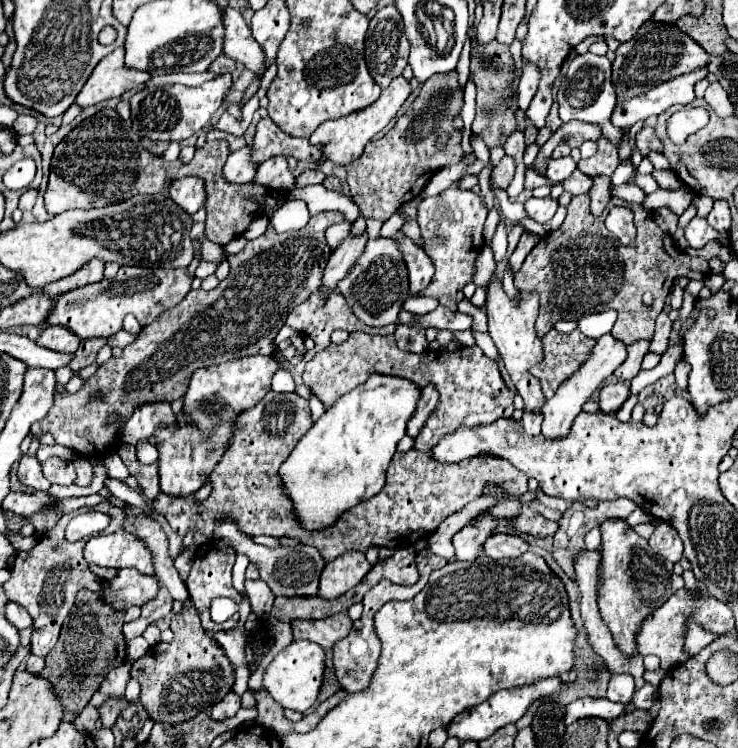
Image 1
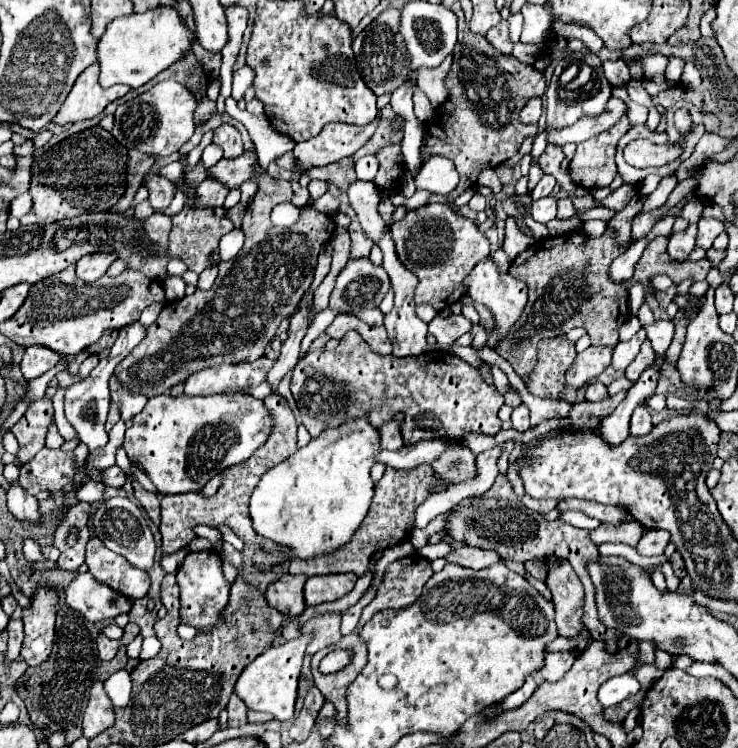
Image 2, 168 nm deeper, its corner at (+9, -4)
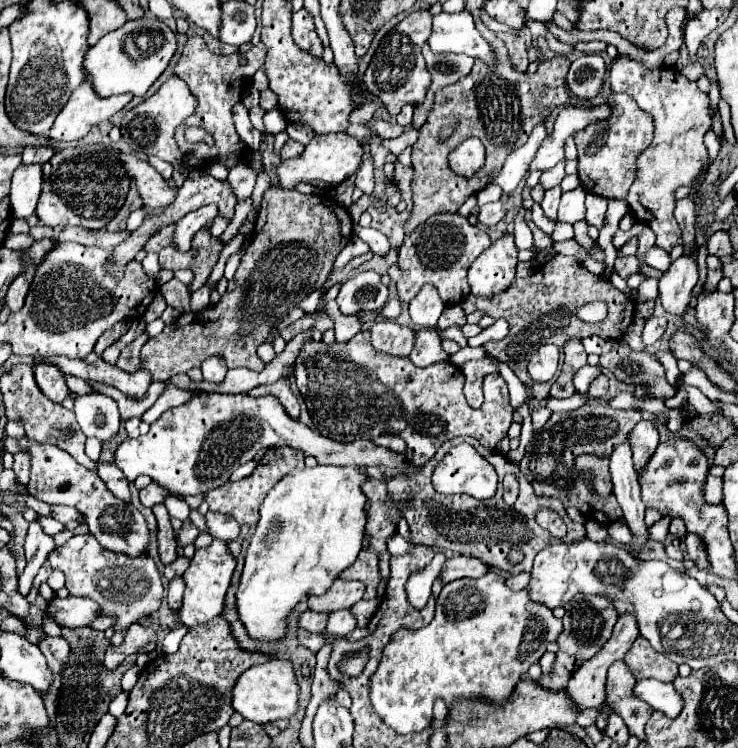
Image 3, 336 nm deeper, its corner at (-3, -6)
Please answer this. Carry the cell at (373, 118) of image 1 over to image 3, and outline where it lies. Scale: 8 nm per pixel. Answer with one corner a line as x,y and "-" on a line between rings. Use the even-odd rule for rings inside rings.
344,132
314,136
300,158
282,160
278,164
278,168
276,168
278,186
282,190
294,190
296,184
306,182
306,184
314,184
314,186
318,184
324,188
336,188
338,184
342,184
346,178
350,178
358,170
360,158
362,158
360,142
356,138
344,134

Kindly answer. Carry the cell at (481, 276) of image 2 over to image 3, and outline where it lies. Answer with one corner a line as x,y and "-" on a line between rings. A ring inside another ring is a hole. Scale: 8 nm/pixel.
506,234
492,242
490,248
486,248
468,270
472,294
492,296
504,292
516,276
516,262
518,248
512,234

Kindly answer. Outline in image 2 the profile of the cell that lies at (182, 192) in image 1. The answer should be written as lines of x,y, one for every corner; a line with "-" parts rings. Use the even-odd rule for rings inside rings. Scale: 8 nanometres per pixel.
150,174
150,176
144,180
144,184
148,186
150,204
152,204
154,210
164,210
164,208
170,206
172,198
174,198
174,194
176,194
176,186
174,186
170,180
166,180
166,178
158,176
158,174

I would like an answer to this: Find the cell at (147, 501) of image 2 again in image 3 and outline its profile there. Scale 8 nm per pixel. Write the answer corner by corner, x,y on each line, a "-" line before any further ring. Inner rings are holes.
154,506
152,508
154,516
156,516
156,522
158,522
158,554
160,554
160,560
162,564
170,564
176,556
178,556
178,550
176,550
176,540
172,540
172,524
170,524
170,516
168,516
168,510
166,506

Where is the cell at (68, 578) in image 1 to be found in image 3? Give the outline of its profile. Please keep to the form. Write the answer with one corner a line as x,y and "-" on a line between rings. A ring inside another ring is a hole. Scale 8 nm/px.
44,638
40,644
40,650
48,662
48,668
54,672
54,674
62,674
64,668
66,668
66,662
68,662
68,656
70,656
70,646
64,638

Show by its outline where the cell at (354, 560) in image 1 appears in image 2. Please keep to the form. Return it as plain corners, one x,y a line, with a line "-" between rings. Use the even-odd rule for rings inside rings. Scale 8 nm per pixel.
328,574
328,576
312,576
306,580
304,586
304,600
308,606
322,604
322,602
334,602
348,594
354,588
356,574

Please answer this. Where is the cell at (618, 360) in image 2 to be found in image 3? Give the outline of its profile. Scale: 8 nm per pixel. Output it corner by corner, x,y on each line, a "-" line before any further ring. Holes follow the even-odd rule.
652,316
652,318
646,322
646,326
644,326
644,334
642,334
644,344
650,348
654,342
658,342
658,340
662,338
664,330
666,330
666,318
656,318
656,316

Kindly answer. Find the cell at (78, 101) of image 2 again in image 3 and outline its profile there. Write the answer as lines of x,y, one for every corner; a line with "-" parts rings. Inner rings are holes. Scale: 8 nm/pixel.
84,82
68,98
66,106
56,116
48,136
62,142
80,140
92,130
92,126
100,124
102,120
108,120
112,114
122,110
130,100
132,94
96,98
96,94
92,94
92,86

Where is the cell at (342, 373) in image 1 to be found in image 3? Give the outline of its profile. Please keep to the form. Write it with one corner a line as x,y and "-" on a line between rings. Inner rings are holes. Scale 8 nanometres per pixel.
368,330
358,332
348,342
304,342
294,362
294,380
322,436
354,442
356,438
374,440
382,434
394,434
406,442
404,458
414,466
428,462
446,440
456,436
472,436
482,446
494,448
506,436
514,414
500,374
486,376
484,404
474,410
462,394
464,374
458,366
438,362
436,366
416,368
410,358
378,352
370,344

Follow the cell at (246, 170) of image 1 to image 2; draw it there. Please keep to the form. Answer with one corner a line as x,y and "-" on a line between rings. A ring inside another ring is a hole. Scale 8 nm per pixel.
206,178
204,182
200,182
200,186
196,188
196,196
198,196
198,208
218,208
224,204
226,196
228,196
230,188
226,188
224,184
218,186
218,182
214,178

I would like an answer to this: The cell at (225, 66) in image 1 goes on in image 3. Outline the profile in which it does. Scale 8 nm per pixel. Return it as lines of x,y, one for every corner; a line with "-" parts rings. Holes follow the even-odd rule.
204,32
204,42
206,42
208,48
210,48
212,52
216,52
216,54
232,54
232,52
238,52
236,46
228,46
228,44
216,40
214,36
210,36
208,32

